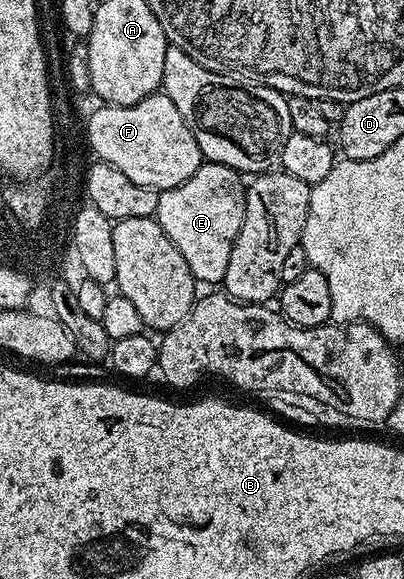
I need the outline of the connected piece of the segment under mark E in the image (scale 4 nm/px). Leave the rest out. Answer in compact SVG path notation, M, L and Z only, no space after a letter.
M214 163L200 165L185 183L160 192L155 217L173 247L189 263L196 282L208 281L215 287L225 279L225 267L229 267L229 255L241 231L246 202L244 178L228 165Z

